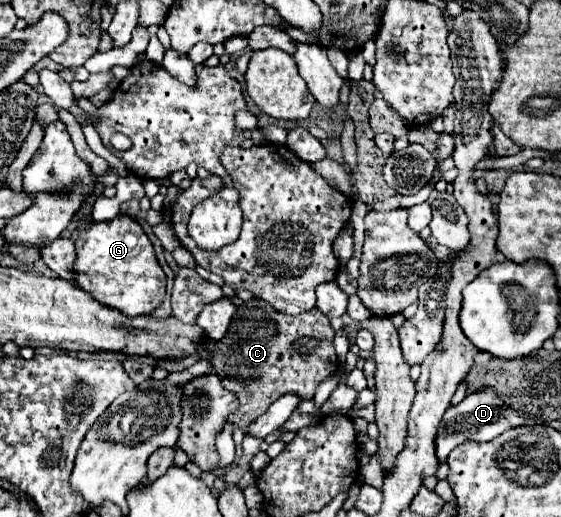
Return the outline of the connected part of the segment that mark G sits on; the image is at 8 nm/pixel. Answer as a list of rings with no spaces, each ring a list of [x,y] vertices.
[[[117,215],[111,221],[95,223],[75,243],[77,249],[77,279],[83,291],[91,293],[99,303],[113,309],[121,309],[123,315],[151,315],[165,299],[167,277],[157,261],[153,243],[145,235],[143,227],[129,215]]]

